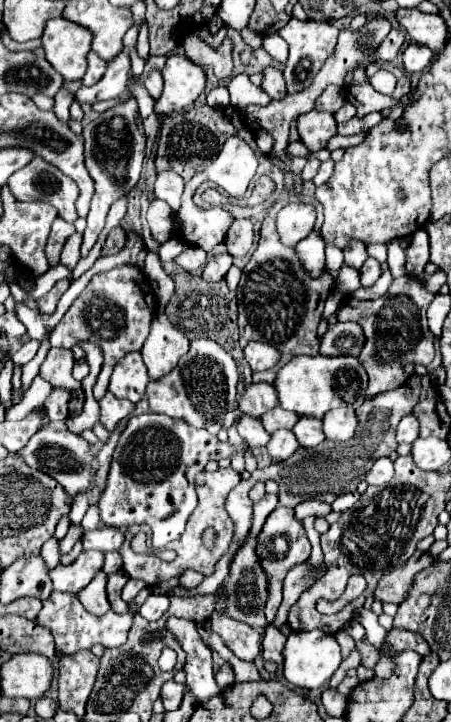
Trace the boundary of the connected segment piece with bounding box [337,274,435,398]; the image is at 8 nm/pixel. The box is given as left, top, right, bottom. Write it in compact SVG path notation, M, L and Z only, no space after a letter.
M401 276L393 280L389 286L387 294L383 294L379 300L373 302L361 302L351 296L343 298L339 302L339 312L337 320L355 320L357 324L363 326L365 330L365 346L359 354L359 362L365 366L369 374L369 388L367 388L367 398L387 392L387 390L397 390L405 384L407 376L403 374L401 366L403 360L395 358L385 362L383 356L433 356L433 334L427 326L427 306L433 302L433 294L421 288L419 280L413 276Z

